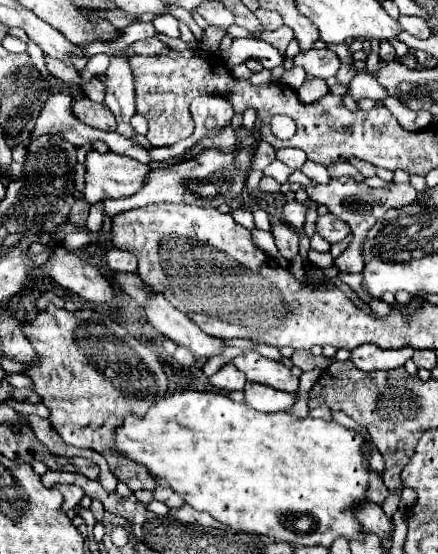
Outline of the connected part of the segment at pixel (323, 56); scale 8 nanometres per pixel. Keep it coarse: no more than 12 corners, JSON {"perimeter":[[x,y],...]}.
{"perimeter":[[331,49],[295,57],[311,77],[329,79],[341,61]]}

